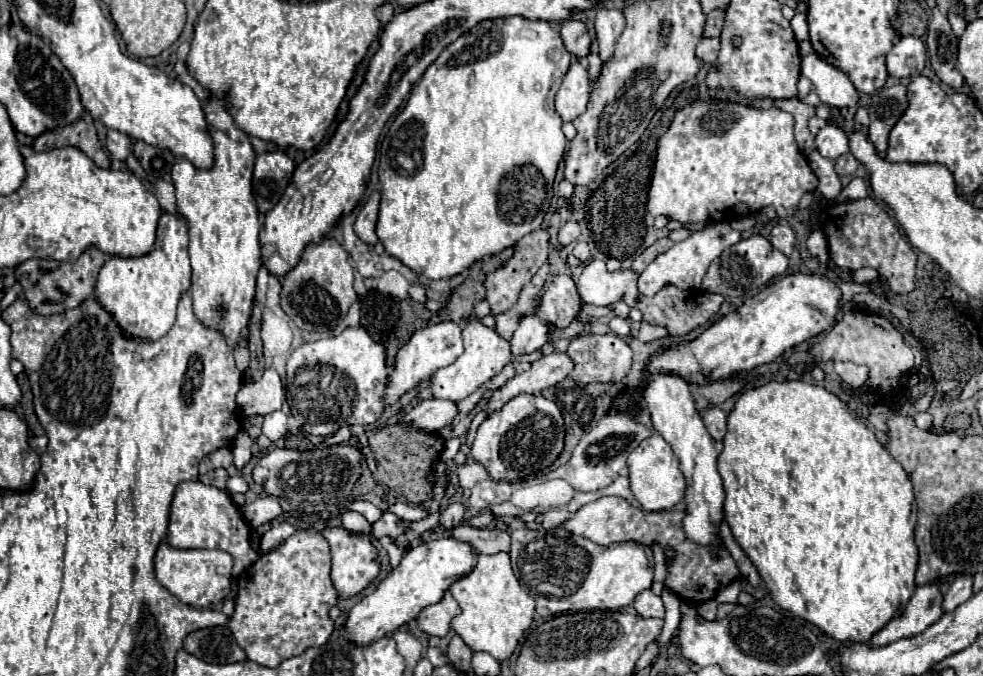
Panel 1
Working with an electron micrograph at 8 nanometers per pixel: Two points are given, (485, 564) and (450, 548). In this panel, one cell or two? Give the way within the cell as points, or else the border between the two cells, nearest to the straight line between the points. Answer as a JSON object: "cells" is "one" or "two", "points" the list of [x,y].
{"cells":"two","points":[[449,590],[449,586],[454,581],[457,581],[460,577],[464,577],[464,575],[470,573],[470,571],[474,568],[475,558],[477,554]]}

